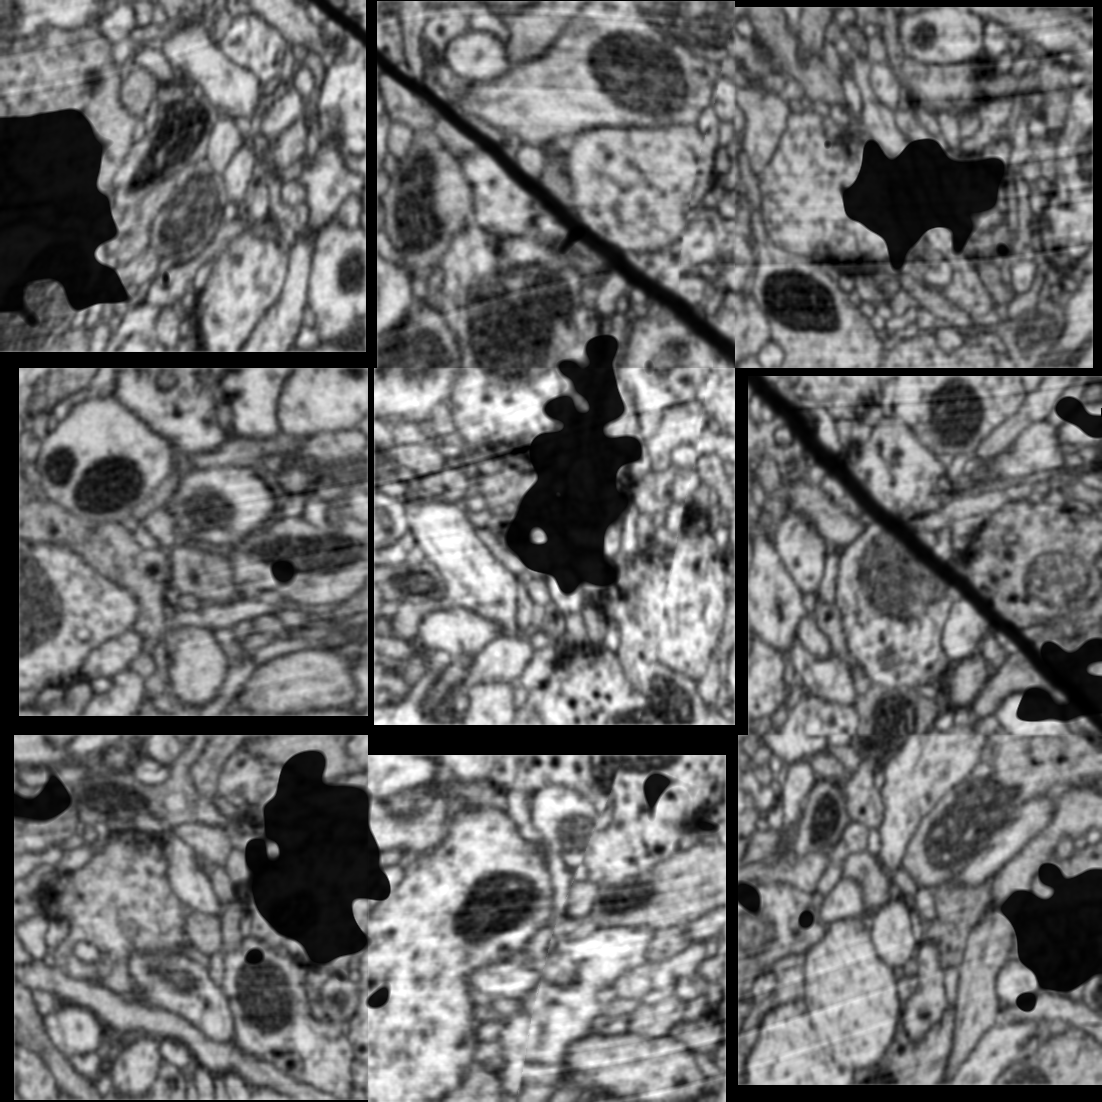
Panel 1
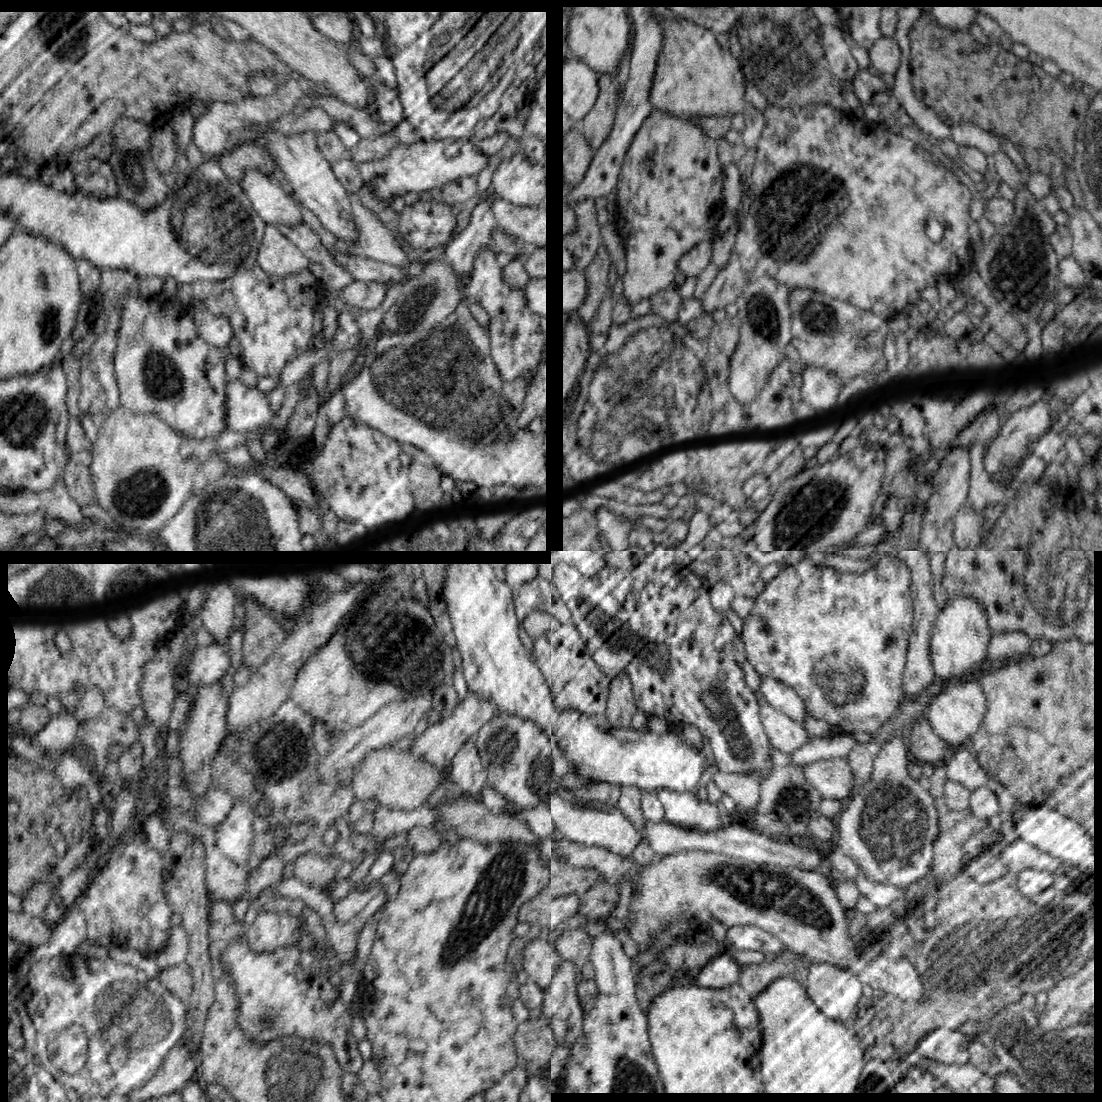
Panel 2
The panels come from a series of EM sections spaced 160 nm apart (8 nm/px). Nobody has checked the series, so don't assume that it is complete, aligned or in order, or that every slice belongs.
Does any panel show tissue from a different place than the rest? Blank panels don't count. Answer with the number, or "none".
none

